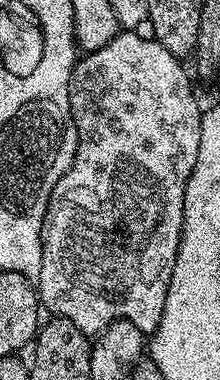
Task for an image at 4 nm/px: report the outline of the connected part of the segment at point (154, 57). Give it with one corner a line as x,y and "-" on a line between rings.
118,31
111,43
86,52
69,75
69,115
71,124
77,129
77,150
71,158
68,171
54,181
51,195
45,202
45,218
43,227
39,230
39,264
35,275
67,275
67,281
71,281
69,287
75,287
75,293
79,293
79,315
73,315
72,321
90,339
96,338
112,321
130,321
135,323
135,327
139,327
141,333
152,335
159,327
159,319
163,319
167,287
171,287
171,271
175,271
175,259
179,255
185,188
199,155
203,112
203,105
197,102
197,97
193,94
189,73
181,65
184,65
182,60
167,51
167,47
160,45
156,39
141,39
133,31

